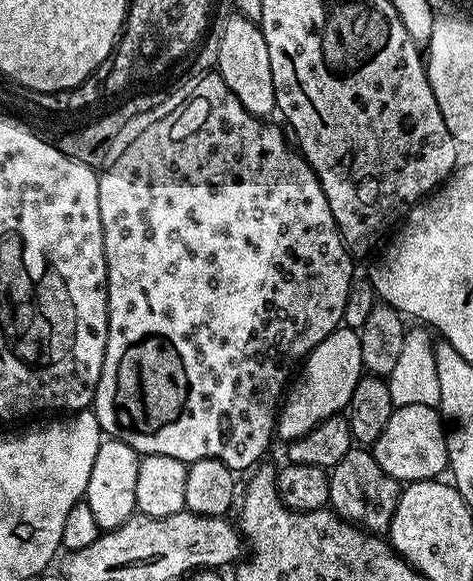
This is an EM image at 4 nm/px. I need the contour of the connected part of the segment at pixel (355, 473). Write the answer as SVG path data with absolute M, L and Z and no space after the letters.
M351 448L330 470L330 505L329 509L347 522L352 522L364 530L379 536L385 535L392 524L396 512L400 483L380 464L376 464L373 453L366 448Z

